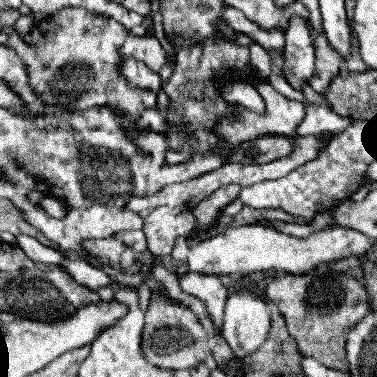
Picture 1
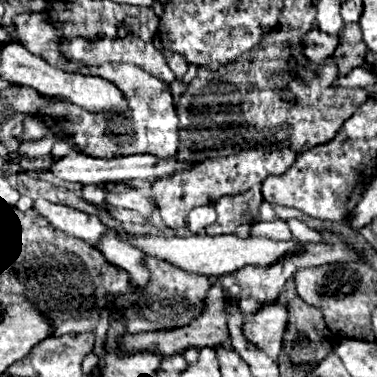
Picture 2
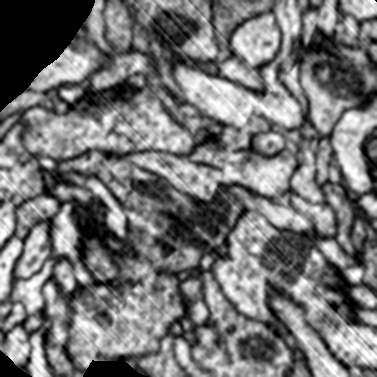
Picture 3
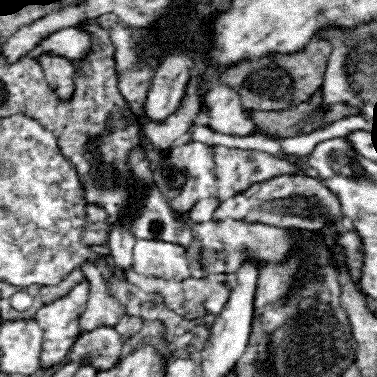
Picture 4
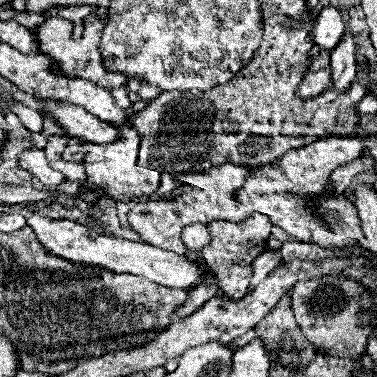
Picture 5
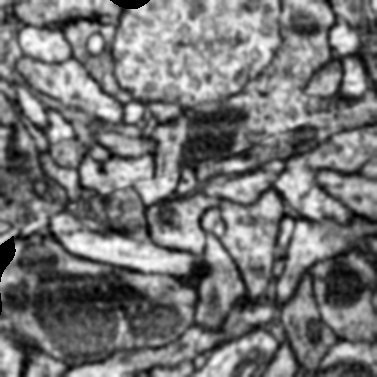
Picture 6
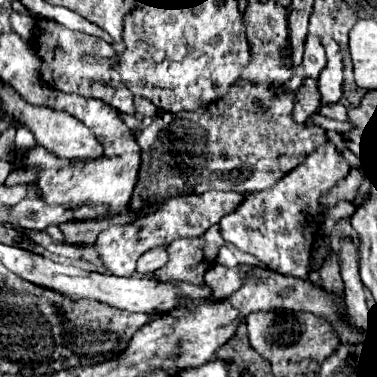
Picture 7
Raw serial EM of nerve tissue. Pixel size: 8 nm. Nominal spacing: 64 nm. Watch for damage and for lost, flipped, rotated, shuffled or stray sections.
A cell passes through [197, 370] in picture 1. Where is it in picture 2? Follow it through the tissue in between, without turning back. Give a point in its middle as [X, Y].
[237, 374]

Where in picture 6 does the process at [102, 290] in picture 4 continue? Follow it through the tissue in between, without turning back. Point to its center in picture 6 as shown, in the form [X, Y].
[132, 112]

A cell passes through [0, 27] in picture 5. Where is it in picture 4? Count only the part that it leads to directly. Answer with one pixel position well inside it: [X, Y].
[21, 340]

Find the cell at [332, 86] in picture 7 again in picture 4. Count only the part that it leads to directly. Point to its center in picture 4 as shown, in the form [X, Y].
[74, 43]

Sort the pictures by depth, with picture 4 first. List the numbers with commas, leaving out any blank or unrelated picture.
4, 6, 5, 7, 2, 3, 1

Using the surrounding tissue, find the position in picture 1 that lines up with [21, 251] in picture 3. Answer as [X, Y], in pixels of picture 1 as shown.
[309, 25]

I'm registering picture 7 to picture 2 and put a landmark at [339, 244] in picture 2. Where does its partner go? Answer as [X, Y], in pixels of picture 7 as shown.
[292, 292]

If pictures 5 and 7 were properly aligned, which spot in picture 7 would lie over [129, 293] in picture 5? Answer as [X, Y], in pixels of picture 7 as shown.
[87, 315]

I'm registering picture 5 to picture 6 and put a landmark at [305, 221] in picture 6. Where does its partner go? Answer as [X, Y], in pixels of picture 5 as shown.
[290, 238]

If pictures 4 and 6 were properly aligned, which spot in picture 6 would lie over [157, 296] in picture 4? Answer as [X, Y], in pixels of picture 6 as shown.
[97, 182]

